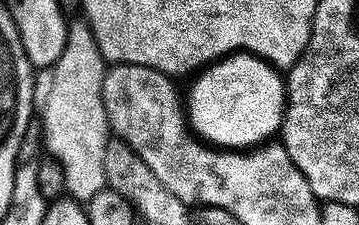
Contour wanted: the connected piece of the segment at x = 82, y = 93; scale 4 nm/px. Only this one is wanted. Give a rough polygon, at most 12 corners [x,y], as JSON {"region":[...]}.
{"region":[[71,20],[40,124],[67,196],[107,186],[106,60]]}

